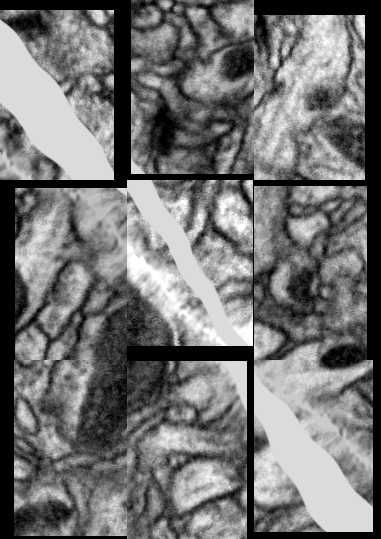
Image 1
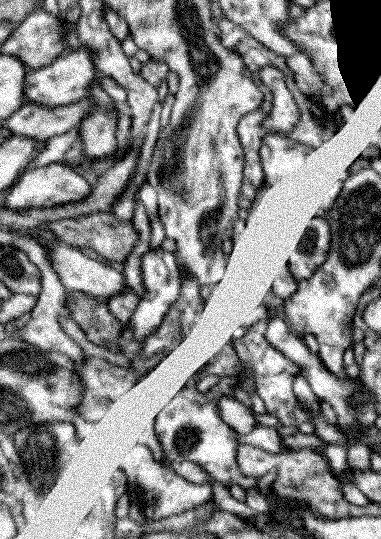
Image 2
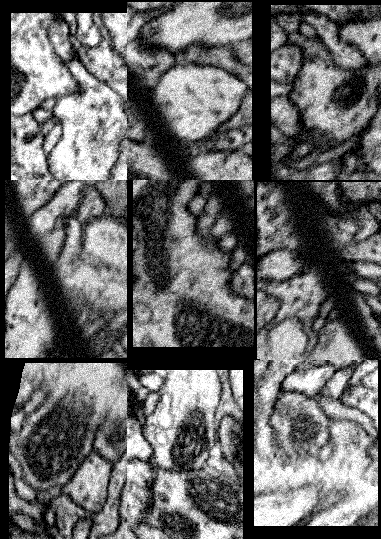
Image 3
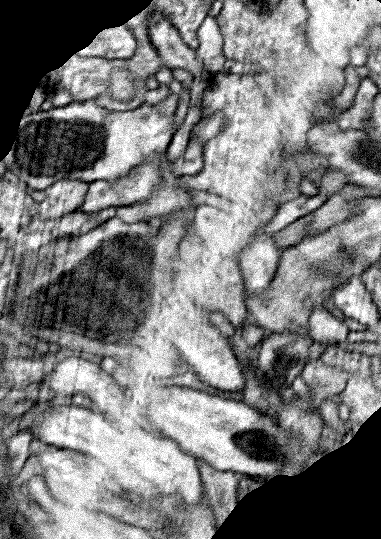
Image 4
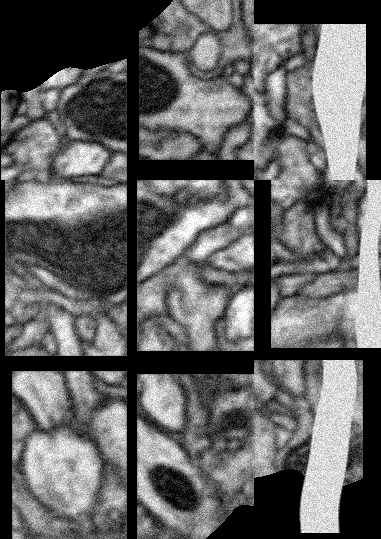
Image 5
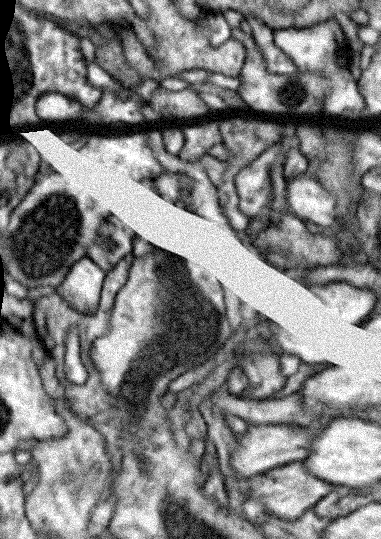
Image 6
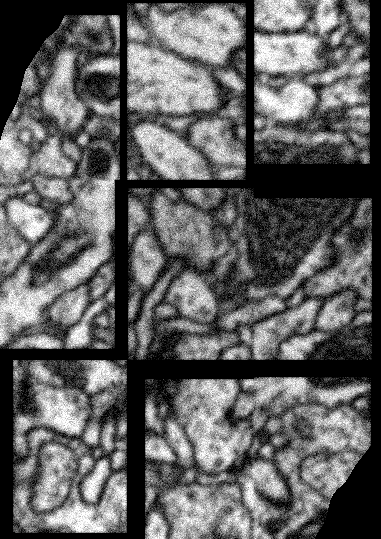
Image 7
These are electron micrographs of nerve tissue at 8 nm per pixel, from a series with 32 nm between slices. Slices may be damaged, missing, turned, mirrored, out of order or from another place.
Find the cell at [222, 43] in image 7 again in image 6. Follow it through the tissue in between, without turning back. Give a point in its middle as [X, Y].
[353, 452]

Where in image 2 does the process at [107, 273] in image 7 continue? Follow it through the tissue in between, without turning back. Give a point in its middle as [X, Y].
[123, 305]

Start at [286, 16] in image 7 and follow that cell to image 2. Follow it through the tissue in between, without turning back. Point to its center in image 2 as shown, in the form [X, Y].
[41, 38]

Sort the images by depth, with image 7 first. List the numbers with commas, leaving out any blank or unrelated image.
7, 4, 1, 5, 6, 3, 2

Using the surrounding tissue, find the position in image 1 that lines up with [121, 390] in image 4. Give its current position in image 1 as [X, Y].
[193, 426]

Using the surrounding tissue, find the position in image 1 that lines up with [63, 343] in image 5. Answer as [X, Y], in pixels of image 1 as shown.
[184, 444]

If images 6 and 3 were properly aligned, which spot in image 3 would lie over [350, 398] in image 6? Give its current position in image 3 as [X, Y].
[185, 43]

